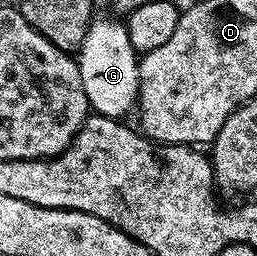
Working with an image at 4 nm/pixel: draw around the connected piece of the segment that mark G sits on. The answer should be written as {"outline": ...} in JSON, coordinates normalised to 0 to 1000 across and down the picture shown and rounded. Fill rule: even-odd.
{"outline":[[[432,70],[401,74],[393,94],[362,86],[300,230],[342,418],[374,449],[475,465],[521,434],[541,375],[541,211],[502,156],[482,90]]]}

